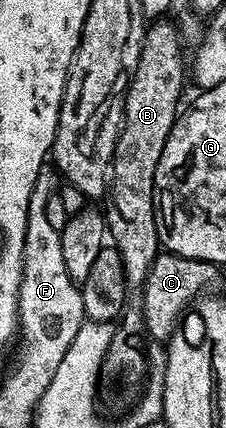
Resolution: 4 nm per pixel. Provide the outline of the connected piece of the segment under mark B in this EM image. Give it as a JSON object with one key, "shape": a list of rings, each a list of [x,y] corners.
{"shape":[[[155,20],[146,27],[143,35],[141,56],[137,60],[137,68],[127,85],[127,99],[123,105],[123,128],[115,145],[115,155],[111,161],[109,175],[109,193],[106,195],[105,217],[110,241],[118,250],[125,264],[125,280],[131,292],[142,291],[145,280],[149,276],[149,268],[153,260],[161,253],[159,241],[159,224],[157,221],[157,195],[155,193],[155,177],[157,164],[161,160],[161,152],[165,152],[165,140],[173,128],[175,119],[181,113],[179,97],[183,94],[183,74],[185,78],[185,60],[183,64],[183,42],[179,39],[179,30],[168,20]]]}

